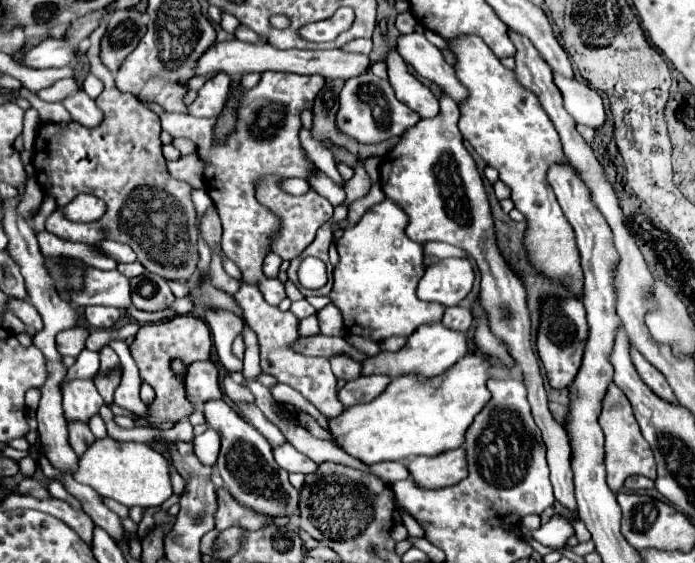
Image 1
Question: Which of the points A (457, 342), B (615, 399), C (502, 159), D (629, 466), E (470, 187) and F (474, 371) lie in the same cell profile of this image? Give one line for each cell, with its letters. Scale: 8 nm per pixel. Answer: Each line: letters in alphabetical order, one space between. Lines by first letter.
A
B D
C
E
F

